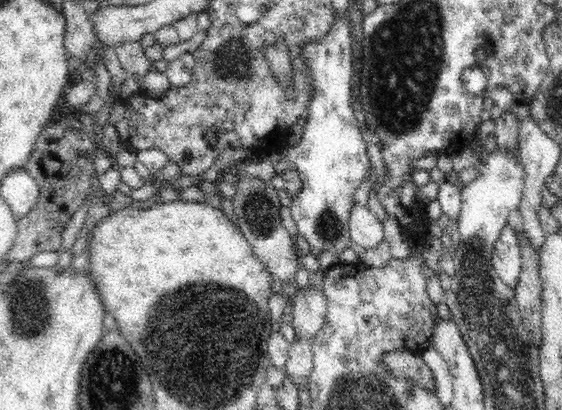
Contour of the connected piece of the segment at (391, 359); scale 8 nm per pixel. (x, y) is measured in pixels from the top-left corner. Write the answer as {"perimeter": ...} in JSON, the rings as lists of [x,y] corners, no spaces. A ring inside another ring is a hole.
{"perimeter":[[[390,351],[386,355],[382,355],[380,360],[384,362],[384,368],[390,370],[390,374],[396,378],[396,380],[410,380],[410,382],[416,382],[416,384],[430,390],[430,393],[434,392],[434,378],[432,370],[426,366],[424,360],[422,360],[421,353],[410,353],[409,351]]]}

